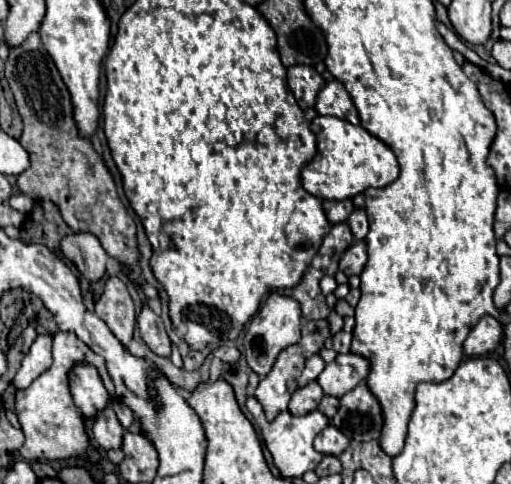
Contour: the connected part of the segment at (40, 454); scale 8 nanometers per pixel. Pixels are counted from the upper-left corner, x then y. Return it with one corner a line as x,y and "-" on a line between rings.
56,332
52,338
52,356
54,364
42,376
38,376
28,388
16,392
16,416
26,436
24,446
20,448
20,456
24,460
70,460
82,458
92,464
98,464
102,456
90,444
90,438
84,430
84,418
76,404
72,402
70,388
68,388
68,374
76,364
94,366
102,376
108,394
114,398
114,384
106,370
106,360
92,352
74,332

